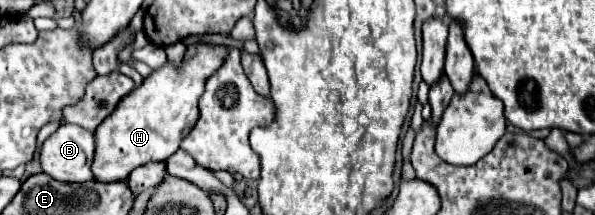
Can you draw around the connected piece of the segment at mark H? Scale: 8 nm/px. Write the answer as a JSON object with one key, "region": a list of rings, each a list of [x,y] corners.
{"region":[[[222,45],[188,47],[180,69],[166,63],[164,67],[152,71],[152,75],[144,79],[142,87],[136,87],[132,93],[128,93],[118,103],[114,113],[110,113],[110,117],[106,117],[106,121],[94,131],[94,179],[100,183],[124,181],[132,169],[150,161],[166,161],[172,153],[176,153],[182,137],[198,121],[196,103],[204,93],[204,83],[210,73],[222,65],[224,57],[226,49]]]}

